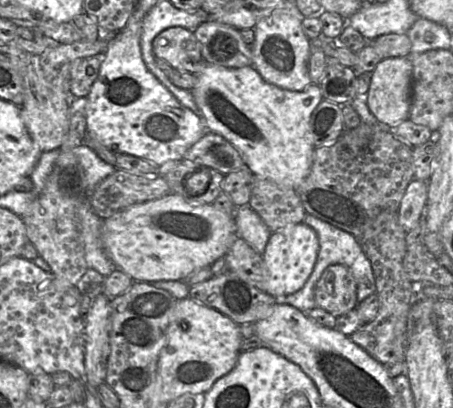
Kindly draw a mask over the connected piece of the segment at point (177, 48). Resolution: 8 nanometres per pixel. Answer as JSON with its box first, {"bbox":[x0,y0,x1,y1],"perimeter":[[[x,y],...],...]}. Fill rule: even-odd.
{"bbox":[152,27,207,73],"perimeter":[[[171,27],[159,33],[153,40],[152,50],[156,58],[167,61],[174,69],[189,73],[200,72],[207,63],[201,56],[200,43],[194,33],[182,27]]]}

